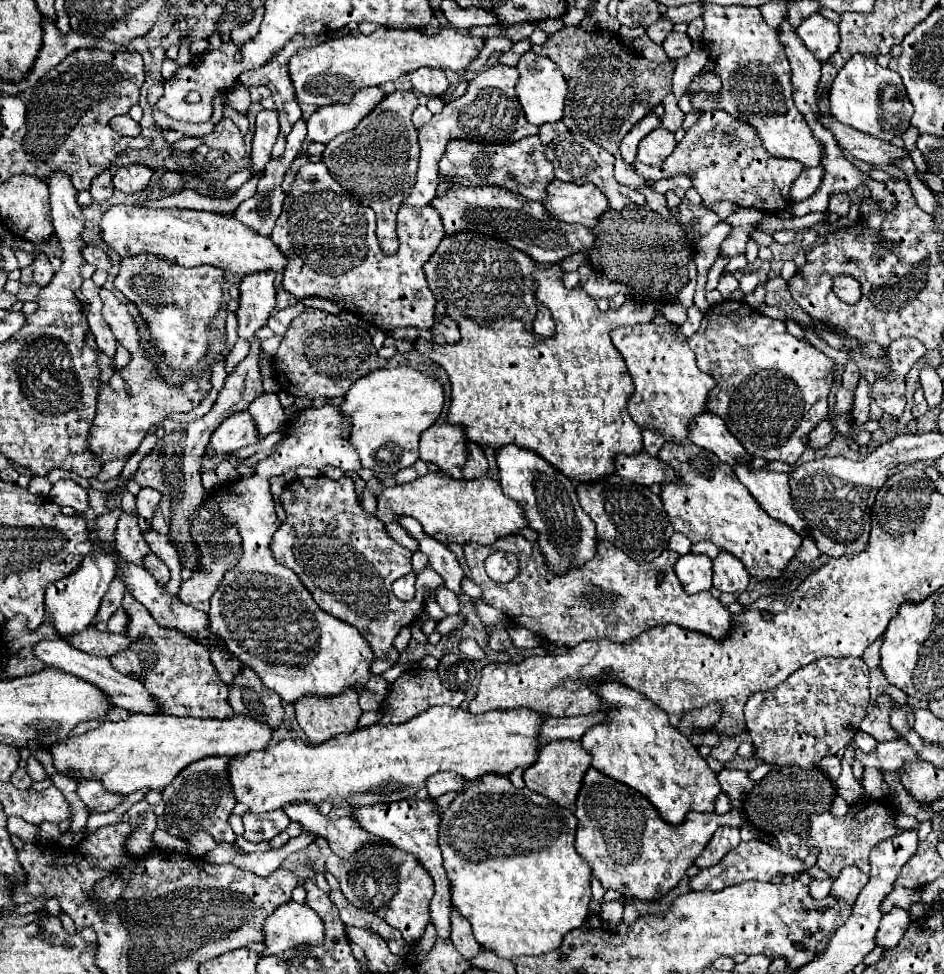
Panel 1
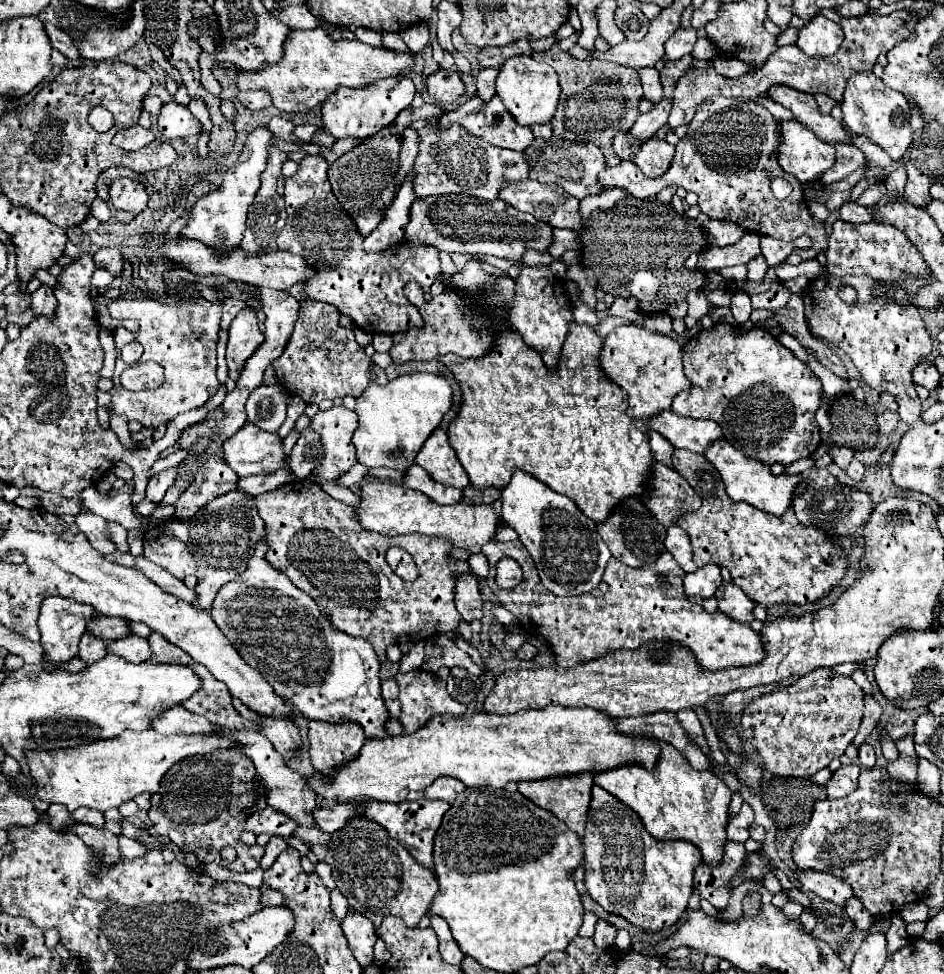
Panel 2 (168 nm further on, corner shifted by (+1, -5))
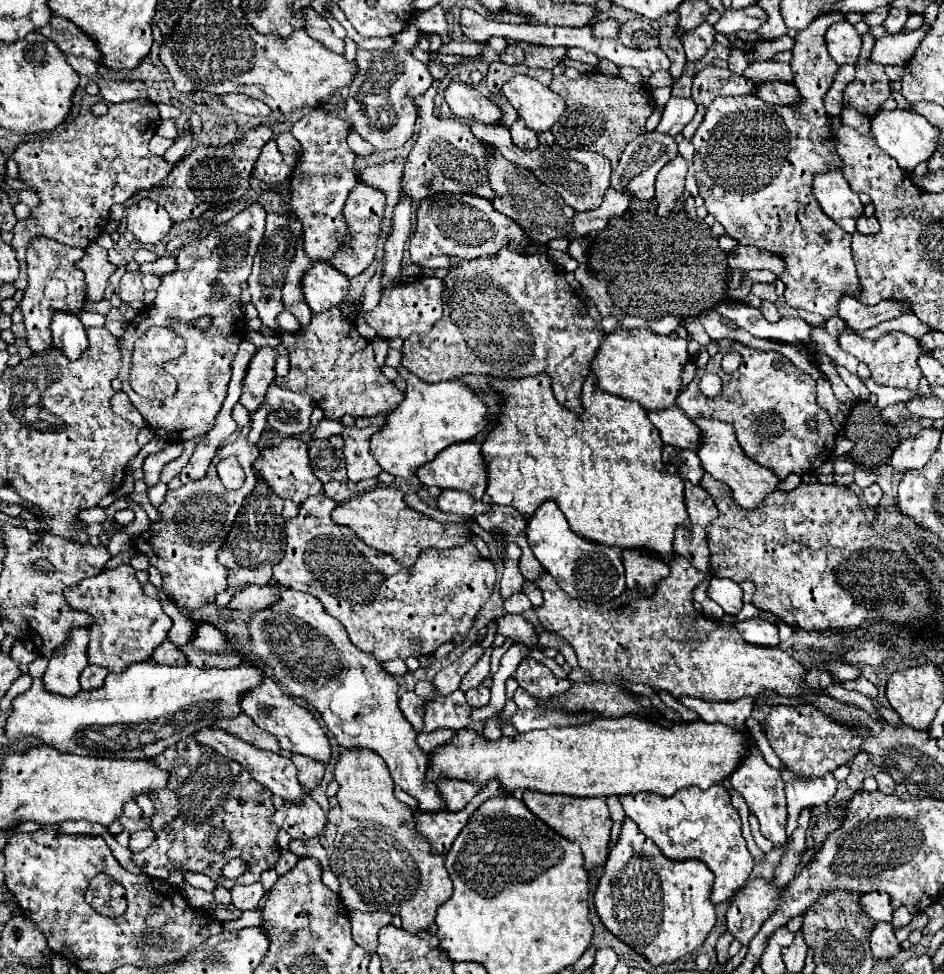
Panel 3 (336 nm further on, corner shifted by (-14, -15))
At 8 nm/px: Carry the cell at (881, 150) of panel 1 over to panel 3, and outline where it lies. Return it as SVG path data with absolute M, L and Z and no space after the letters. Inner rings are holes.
M783 81L759 85L757 97L761 97L771 105L781 105L781 107L793 107L801 103L801 95L797 87L793 83L783 83Z

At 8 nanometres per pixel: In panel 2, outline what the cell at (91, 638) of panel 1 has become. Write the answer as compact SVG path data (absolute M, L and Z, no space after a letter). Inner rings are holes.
M130 635L130 637L124 637L120 641L108 643L108 651L124 657L130 663L148 661L148 657L152 655L148 641L144 637L138 637L138 635Z

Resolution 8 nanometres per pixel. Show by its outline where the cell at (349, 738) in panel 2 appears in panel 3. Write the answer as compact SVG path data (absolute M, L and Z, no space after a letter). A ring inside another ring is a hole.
M339 747L333 775L339 783L341 825L329 865L341 881L343 903L349 909L369 913L389 909L401 917L405 931L425 931L433 923L437 907L453 895L445 859L429 853L429 843L413 827L413 809L397 801L387 763L375 751Z

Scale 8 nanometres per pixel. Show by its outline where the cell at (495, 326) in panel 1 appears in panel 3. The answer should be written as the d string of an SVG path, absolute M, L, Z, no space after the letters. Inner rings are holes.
M539 373L535 377L523 377L523 379L491 379L491 387L501 397L501 415L497 419L497 425L493 427L493 431L485 437L485 441L481 445L481 455L483 455L485 465L487 465L487 491L483 495L483 503L511 505L519 513L523 513L523 517L531 517L539 503L543 503L547 499L555 499L559 503L561 511L565 513L571 529L577 535L585 537L585 539L599 541L599 543L605 543L605 545L617 545L619 549L623 549L623 547L643 547L643 549L655 551L663 559L673 557L671 543L673 543L675 527L677 525L687 525L687 511L685 511L685 501L683 501L683 481L677 475L665 473L665 465L662 461L663 441L661 441L659 431L655 431L653 423L649 421L647 411L641 403L627 401L623 397L605 393L603 389L597 387L597 379L585 379L583 391L581 391L583 411L577 415L577 413L573 413L567 407L557 403L557 399L551 391L551 377L547 377L547 373Z

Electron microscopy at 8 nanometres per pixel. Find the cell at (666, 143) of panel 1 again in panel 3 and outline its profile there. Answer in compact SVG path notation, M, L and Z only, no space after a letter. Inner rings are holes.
M677 155L671 163L663 167L663 171L659 171L655 179L655 201L659 205L673 205L683 195L687 169L687 161L681 155Z

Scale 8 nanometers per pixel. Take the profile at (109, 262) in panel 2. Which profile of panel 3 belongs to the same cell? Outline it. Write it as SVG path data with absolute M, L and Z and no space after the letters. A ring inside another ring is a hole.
M161 257L155 263L144 263L140 270L144 275L167 275L167 273L173 273L175 267L177 267L175 257Z

